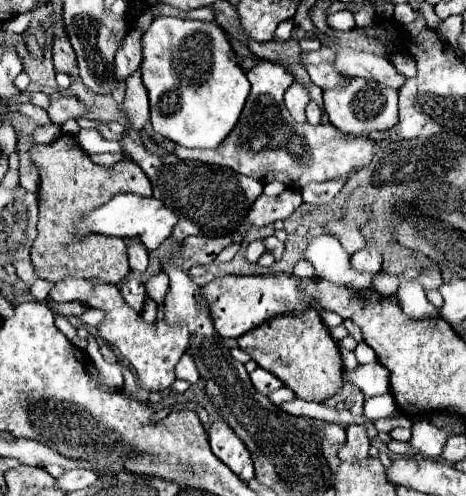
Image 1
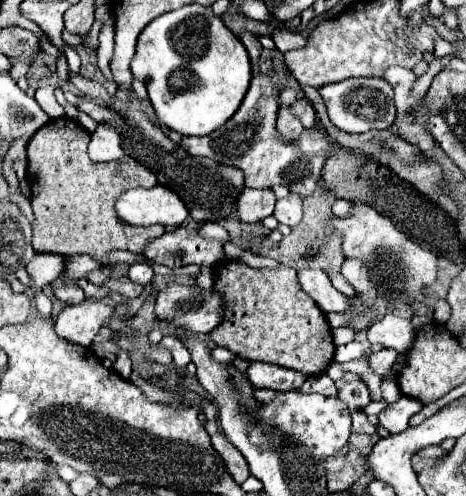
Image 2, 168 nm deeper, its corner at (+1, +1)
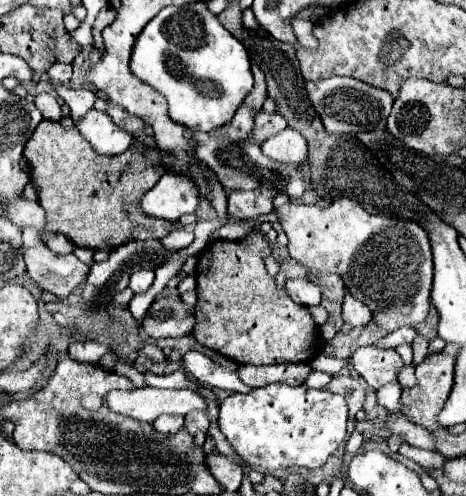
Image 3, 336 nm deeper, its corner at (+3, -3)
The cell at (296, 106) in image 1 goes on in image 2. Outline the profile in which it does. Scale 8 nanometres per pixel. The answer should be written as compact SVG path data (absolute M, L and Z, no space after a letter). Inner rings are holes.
M284 106L278 112L278 122L276 122L276 132L284 138L284 140L296 140L302 134L302 124L298 122L296 116L290 114L290 108Z

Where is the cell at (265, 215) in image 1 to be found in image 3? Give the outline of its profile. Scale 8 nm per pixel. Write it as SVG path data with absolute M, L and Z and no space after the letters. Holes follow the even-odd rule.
M238 190L232 192L228 198L228 214L234 216L236 220L250 220L254 216L270 214L270 212L272 212L272 198L260 192Z

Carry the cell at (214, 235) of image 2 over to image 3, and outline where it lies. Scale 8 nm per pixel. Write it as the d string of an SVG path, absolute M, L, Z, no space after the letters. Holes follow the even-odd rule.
M180 228L180 230L172 230L168 238L162 240L162 244L170 250L180 250L186 248L194 242L194 232L190 228Z

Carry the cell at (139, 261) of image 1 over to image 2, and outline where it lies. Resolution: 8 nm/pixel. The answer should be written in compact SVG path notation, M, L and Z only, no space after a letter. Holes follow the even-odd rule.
M142 262L142 264L132 264L132 266L130 266L130 272L128 272L128 278L130 278L132 282L136 282L136 284L146 286L146 284L152 282L154 272L152 272L152 268L150 268L146 262Z

